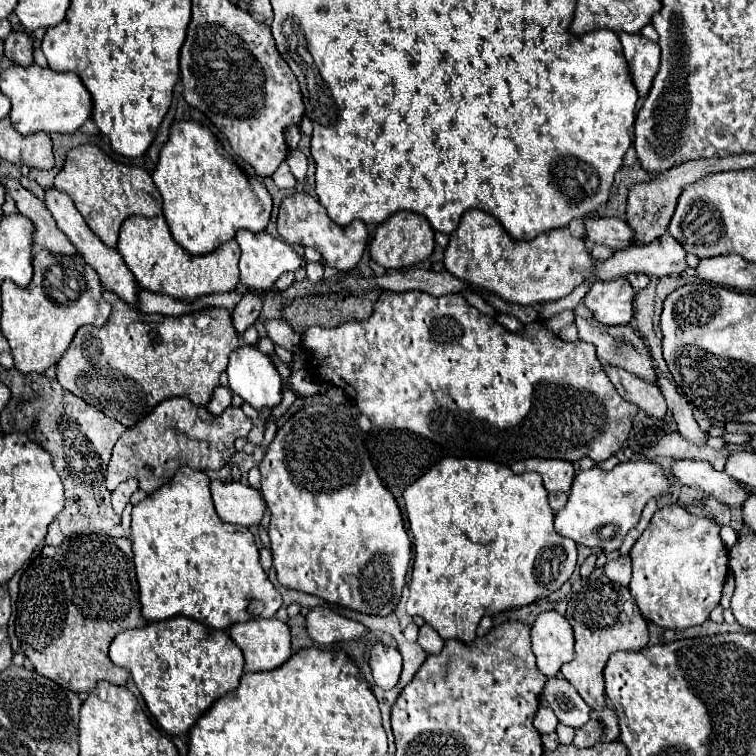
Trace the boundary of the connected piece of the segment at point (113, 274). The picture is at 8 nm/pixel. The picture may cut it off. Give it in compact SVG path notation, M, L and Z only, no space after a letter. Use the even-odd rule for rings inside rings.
M49 187L45 189L45 205L49 209L49 213L55 217L57 221L57 227L71 239L71 243L77 247L79 255L85 259L87 265L91 265L99 277L101 277L101 285L103 289L109 289L113 291L119 299L123 299L127 305L131 307L137 307L137 281L133 277L133 273L127 269L127 265L123 263L123 257L117 253L117 249L109 249L107 245L103 245L99 241L99 237L95 233L89 231L87 223L83 221L83 217L79 215L79 211L75 209L73 205L73 199L65 193L65 191L59 191L55 187Z

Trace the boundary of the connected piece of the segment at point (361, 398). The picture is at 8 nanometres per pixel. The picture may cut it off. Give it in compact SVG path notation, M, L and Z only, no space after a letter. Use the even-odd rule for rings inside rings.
M385 291L375 301L375 311L371 313L369 319L349 321L349 323L343 323L343 325L337 325L331 329L311 327L301 337L301 341L303 341L303 347L311 355L309 365L315 371L315 375L319 373L321 379L343 389L345 395L355 401L361 415L367 415L373 425L377 425L379 429L405 429L405 431L423 435L427 439L439 443L445 449L445 453L451 457L475 457L475 459L489 459L489 461L495 461L501 465L511 465L513 461L521 461L521 459L529 459L529 457L577 461L587 455L599 463L603 459L609 459L623 447L625 439L629 437L633 417L639 411L635 405L627 403L617 393L613 383L607 379L607 373L603 371L603 367L595 355L595 347L591 347L591 343L583 343L581 339L577 339L575 343L563 341L553 331L549 331L541 319L527 323L521 331L515 331L515 333L507 331L493 317L489 317L489 315L477 311L473 305L469 305L461 295L433 297L423 291L403 291L403 293Z

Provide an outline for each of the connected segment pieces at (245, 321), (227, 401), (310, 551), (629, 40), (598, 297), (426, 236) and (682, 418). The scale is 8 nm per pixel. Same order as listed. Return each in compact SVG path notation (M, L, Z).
M245 293L243 299L235 305L235 311L231 313L237 335L243 335L243 331L255 323L259 313L261 313L261 297L257 297L255 293Z
M217 387L215 391L213 391L213 397L211 397L211 401L207 403L207 411L209 413L213 413L213 415L221 415L223 413L223 409L225 407L229 407L231 405L231 389L227 389L227 387Z
M321 403L301 407L267 445L259 471L261 495L271 513L267 533L277 581L287 589L311 593L359 613L389 615L405 587L411 563L411 541L397 501L381 483L365 449L357 419L349 409Z
M625 31L619 33L619 39L623 45L625 59L631 67L633 83L639 95L645 97L659 69L659 45L643 35L627 35Z
M625 277L611 281L597 279L583 301L603 325L625 325L633 317L633 287Z
M395 213L377 227L369 243L369 255L375 263L385 269L403 269L407 265L427 259L433 251L433 229L423 215L417 213Z
M657 371L657 385L659 385L659 389L661 389L661 393L663 393L665 401L667 401L669 411L671 411L673 417L675 417L675 423L677 423L679 433L681 433L687 441L691 441L691 443L695 443L695 445L705 445L705 439L709 437L709 433L705 433L705 431L699 429L699 425L697 425L697 421L695 421L695 417L693 417L693 411L691 411L687 399L685 399L685 397L677 391L677 387L675 387L673 383L669 383L667 377L661 375L659 371Z

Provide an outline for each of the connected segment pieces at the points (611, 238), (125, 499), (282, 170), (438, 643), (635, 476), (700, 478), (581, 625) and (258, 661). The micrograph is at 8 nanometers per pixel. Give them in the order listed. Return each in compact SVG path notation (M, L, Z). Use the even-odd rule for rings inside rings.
M601 217L587 221L587 241L607 245L613 251L621 251L629 247L635 239L635 231L627 225L627 221L617 217Z
M127 479L127 481L123 481L123 483L113 491L113 501L111 501L111 503L113 503L115 513L121 515L121 511L125 509L125 505L129 503L131 495L133 495L137 489L139 489L137 479Z
M285 161L279 165L279 169L275 171L275 175L271 175L271 179L275 181L275 185L285 187L285 189L289 189L289 185L295 185L295 177L291 175L291 171L289 171L289 167L287 167Z
M423 625L423 627L419 629L419 639L417 639L417 643L419 643L427 653L439 653L439 651L443 649L443 643L445 643L445 641L439 637L437 631L433 631L433 627Z
M623 461L611 471L603 471L595 465L575 475L565 507L555 513L555 531L575 543L599 547L605 553L617 551L627 531L639 521L643 507L667 491L669 479L663 475L661 467L651 461ZM603 525L611 525L615 529L613 537L605 539L601 535Z
M677 459L671 465L671 475L683 485L699 489L729 507L743 505L749 497L749 491L743 485L731 479L725 471L715 471L707 461Z
M605 575L583 585L569 601L565 619L575 631L575 657L561 667L561 675L579 691L591 709L605 707L603 669L615 651L639 651L647 645L647 621L643 619L633 595L627 587L613 583Z
M251 619L229 629L245 655L245 671L271 671L291 657L291 633L279 619Z

